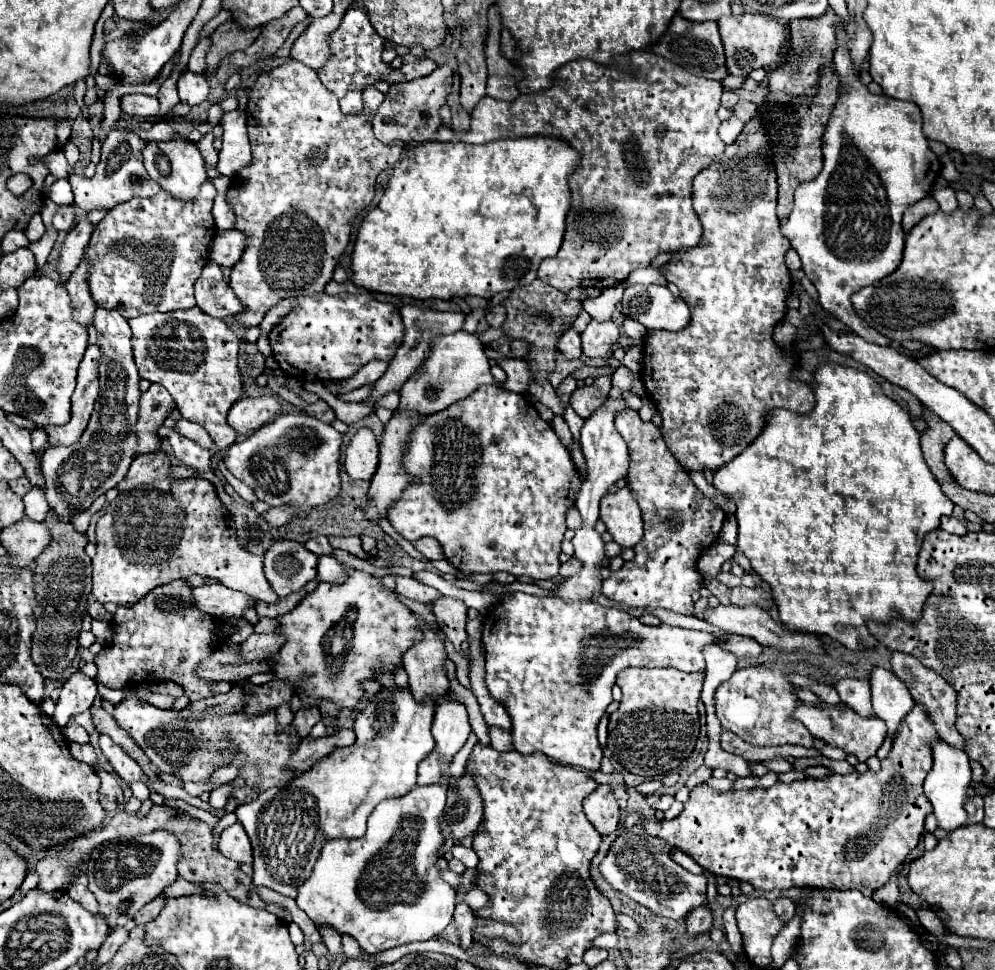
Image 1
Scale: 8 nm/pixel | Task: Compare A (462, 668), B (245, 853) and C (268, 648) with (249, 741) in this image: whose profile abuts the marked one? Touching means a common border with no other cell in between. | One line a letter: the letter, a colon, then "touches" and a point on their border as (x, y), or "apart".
A: apart
B: apart
C: apart

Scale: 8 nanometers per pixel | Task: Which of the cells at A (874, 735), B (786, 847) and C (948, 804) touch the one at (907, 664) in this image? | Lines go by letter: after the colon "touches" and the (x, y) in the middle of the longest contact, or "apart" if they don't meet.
A: apart
B: touches (930, 718)
C: touches (952, 746)

